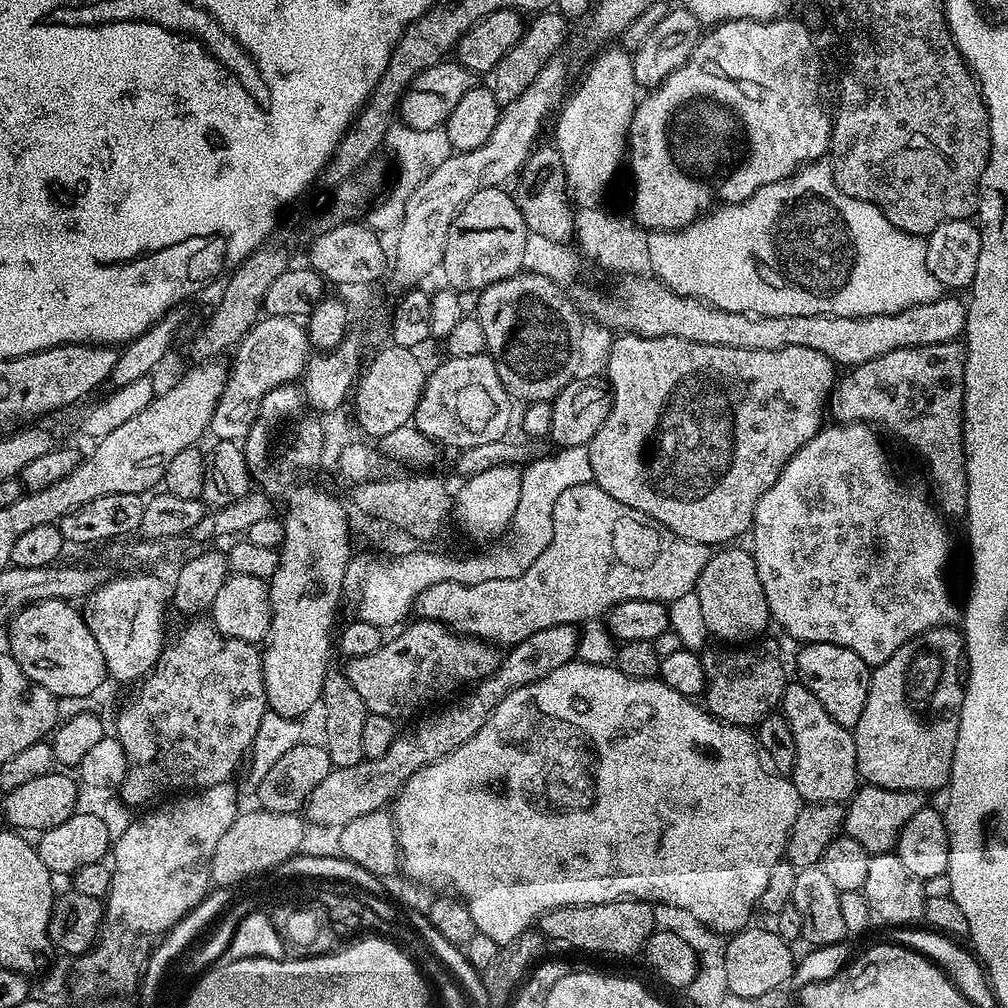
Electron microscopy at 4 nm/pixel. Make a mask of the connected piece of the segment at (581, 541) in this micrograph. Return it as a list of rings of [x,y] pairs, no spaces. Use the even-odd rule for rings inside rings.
[[[582,482],[558,494],[558,502],[554,502],[550,546],[534,558],[526,574],[509,580],[477,584],[458,584],[453,580],[440,582],[438,586],[430,586],[430,590],[418,594],[414,612],[417,617],[445,624],[461,636],[487,640],[493,646],[511,646],[549,626],[583,625],[585,620],[603,617],[613,606],[627,600],[671,602],[681,598],[695,589],[709,555],[709,545],[695,544],[674,534],[657,520],[618,502],[618,498],[610,498],[610,494],[606,494],[606,490],[599,488],[595,482]]]

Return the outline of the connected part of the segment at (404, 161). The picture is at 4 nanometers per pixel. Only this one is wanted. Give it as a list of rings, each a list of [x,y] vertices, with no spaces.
[[[397,122],[390,126],[384,142],[386,152],[392,155],[392,160],[396,163],[396,181],[393,182],[388,197],[377,208],[372,206],[367,209],[366,223],[377,234],[391,233],[399,228],[404,221],[404,207],[410,194],[414,194],[414,190],[418,190],[418,186],[422,186],[422,182],[426,182],[426,178],[430,178],[430,174],[434,174],[434,170],[438,170],[438,166],[442,166],[442,162],[446,162],[446,158],[450,158],[454,151],[447,127],[414,130],[403,122]]]

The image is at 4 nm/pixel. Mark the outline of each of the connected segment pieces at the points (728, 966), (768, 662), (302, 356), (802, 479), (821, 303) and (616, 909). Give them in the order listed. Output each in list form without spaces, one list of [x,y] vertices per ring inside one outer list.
[[[749,926],[743,932],[737,932],[724,948],[724,984],[729,993],[738,998],[758,998],[758,994],[766,994],[775,988],[783,989],[791,981],[794,969],[792,958],[793,945],[784,940],[771,927],[755,928]]]
[[[766,639],[737,643],[735,646],[716,646],[720,648],[712,648],[701,655],[707,680],[702,704],[717,720],[751,729],[779,709],[784,687],[790,680],[784,677],[779,646]]]
[[[264,316],[257,320],[256,325],[248,331],[240,343],[234,349],[236,358],[230,362],[230,371],[226,390],[222,394],[218,406],[212,415],[211,435],[216,440],[243,441],[244,437],[256,421],[258,405],[266,394],[270,394],[275,388],[281,388],[283,384],[291,384],[301,379],[306,365],[310,359],[310,345],[305,325],[299,319],[278,318],[277,316]]]
[[[839,422],[831,426],[833,428],[821,427],[820,433],[810,438],[810,442],[806,442],[806,446],[802,446],[802,450],[798,450],[798,454],[794,454],[790,462],[786,462],[774,486],[770,486],[766,494],[762,494],[752,519],[750,553],[757,564],[758,579],[762,584],[762,590],[765,591],[771,619],[786,635],[800,640],[801,645],[846,646],[854,650],[854,654],[858,654],[862,662],[875,666],[886,662],[886,658],[890,658],[894,650],[901,648],[908,640],[917,639],[926,630],[946,628],[955,625],[961,619],[962,612],[958,607],[958,600],[956,604],[955,598],[952,597],[952,588],[948,585],[948,555],[952,552],[952,540],[948,537],[947,526],[944,525],[945,517],[937,511],[933,501],[925,493],[924,497],[918,489],[907,488],[892,477],[892,472],[888,469],[888,456],[880,445],[879,438],[881,437],[875,427],[867,424],[841,424]]]
[[[821,158],[796,169],[785,180],[774,182],[770,186],[762,186],[762,190],[755,192],[737,204],[721,203],[704,213],[699,220],[688,224],[684,228],[675,230],[652,230],[647,233],[651,275],[666,285],[670,290],[689,296],[695,300],[704,300],[716,308],[731,312],[749,312],[759,316],[889,316],[895,312],[906,310],[915,304],[925,304],[939,300],[942,289],[938,278],[930,274],[926,266],[926,243],[921,237],[911,236],[898,230],[887,218],[868,202],[855,200],[842,195],[836,188],[832,177],[831,159]]]
[[[615,900],[605,904],[578,904],[575,908],[556,908],[541,916],[539,931],[549,941],[557,940],[580,952],[605,952],[608,956],[632,956],[643,949],[644,943],[657,931],[653,905],[647,900]]]

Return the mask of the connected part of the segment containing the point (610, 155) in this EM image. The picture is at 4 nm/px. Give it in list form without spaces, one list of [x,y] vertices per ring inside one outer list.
[[[608,46],[597,52],[600,53],[580,80],[580,89],[563,101],[556,120],[554,145],[561,154],[567,190],[580,208],[597,207],[616,171],[625,163],[628,127],[638,103],[631,55],[619,46]]]

